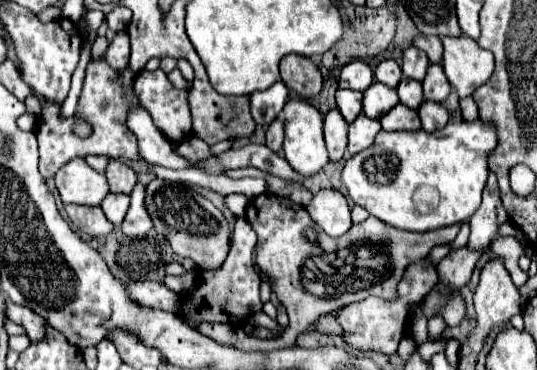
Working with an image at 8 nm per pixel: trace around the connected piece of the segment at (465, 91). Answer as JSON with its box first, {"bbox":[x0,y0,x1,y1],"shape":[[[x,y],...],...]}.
{"bbox":[443,37,493,97],"shape":[[[443,37],[443,69],[459,97],[469,97],[493,73],[493,53],[477,45],[475,39]]]}

